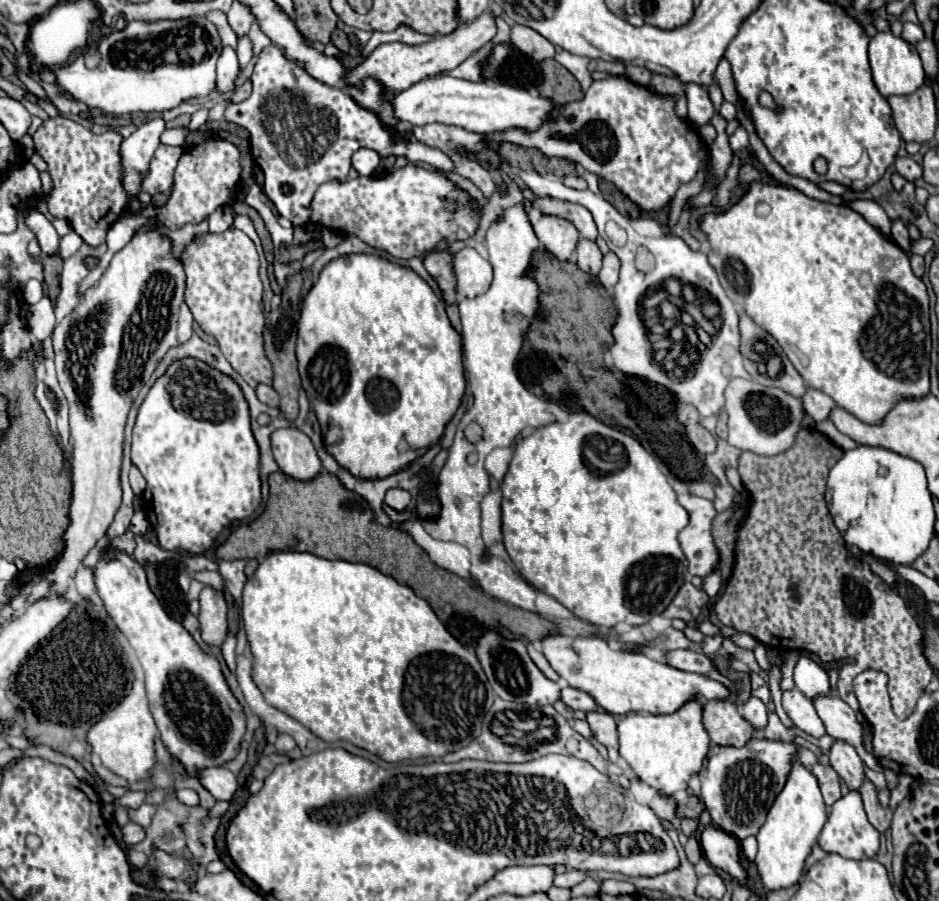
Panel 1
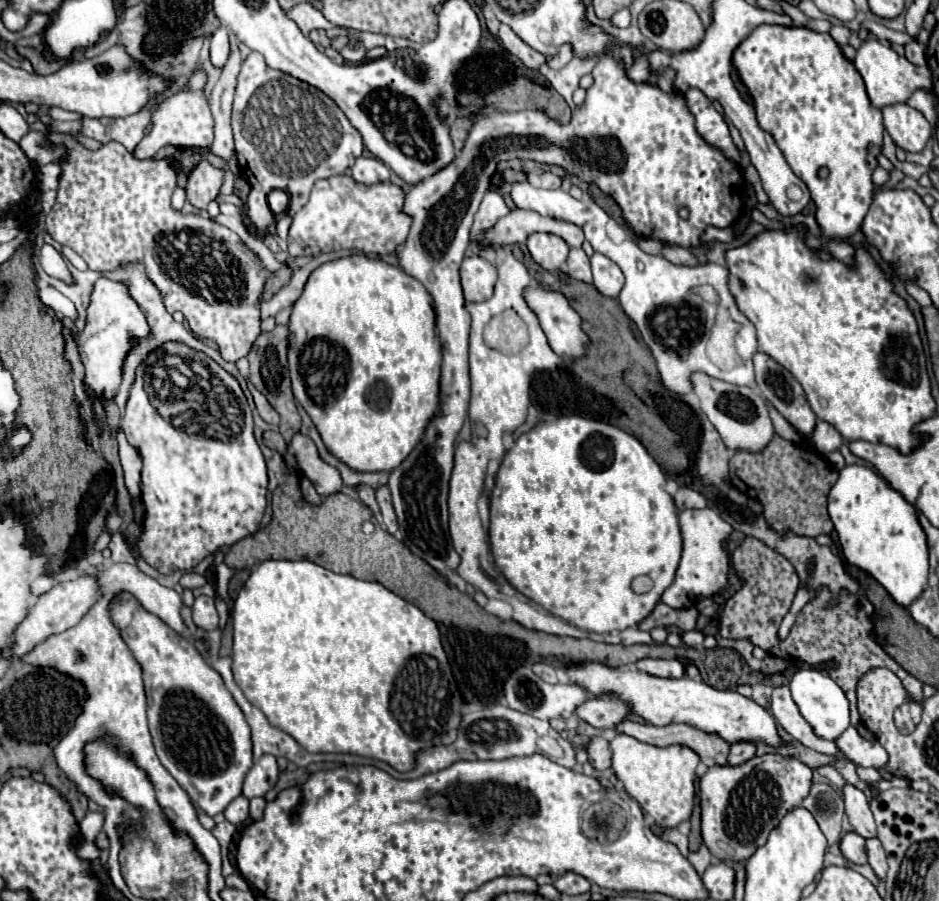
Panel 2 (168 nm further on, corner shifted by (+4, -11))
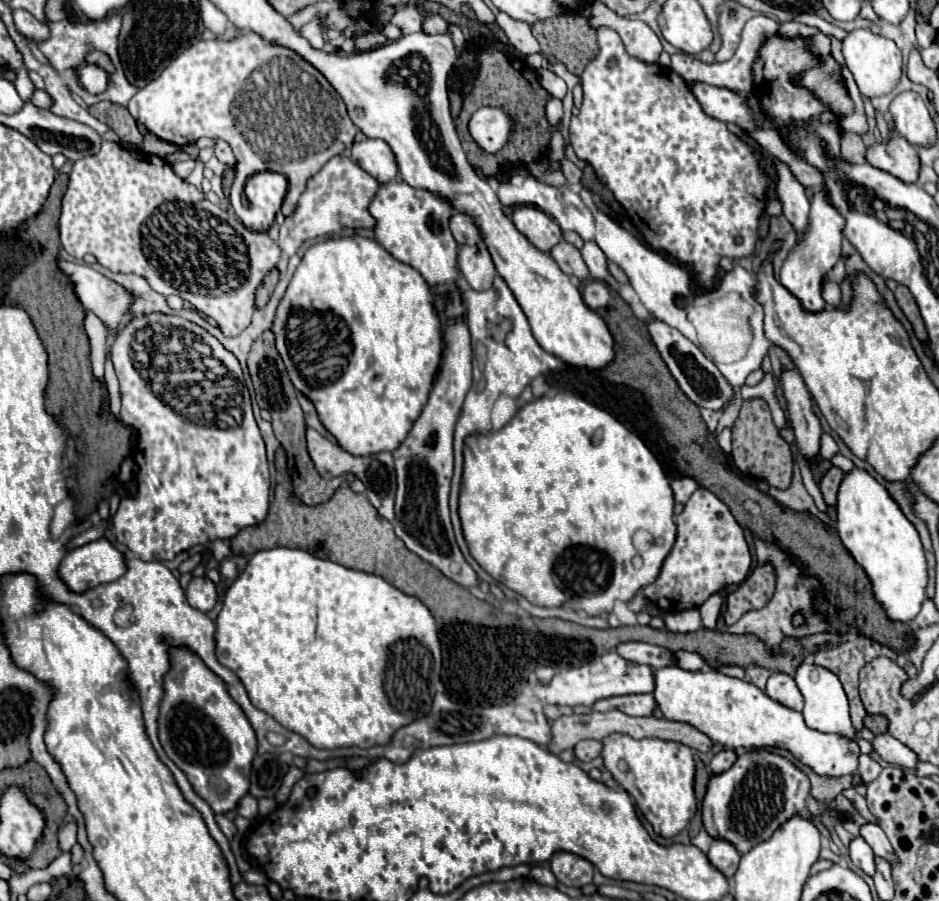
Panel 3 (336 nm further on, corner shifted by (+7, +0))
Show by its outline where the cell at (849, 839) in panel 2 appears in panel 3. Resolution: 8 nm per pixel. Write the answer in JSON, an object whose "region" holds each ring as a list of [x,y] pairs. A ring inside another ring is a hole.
{"region":[[[855,838],[849,846],[849,856],[857,868],[861,868],[867,876],[875,874],[875,856],[871,846],[863,838]]]}

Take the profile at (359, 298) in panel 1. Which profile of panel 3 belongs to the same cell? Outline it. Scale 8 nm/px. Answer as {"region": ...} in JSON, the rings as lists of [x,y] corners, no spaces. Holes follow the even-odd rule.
{"region":[[[363,236],[329,238],[325,242],[311,246],[305,252],[305,256],[301,258],[301,264],[297,266],[297,270],[287,286],[283,300],[277,306],[275,320],[273,320],[273,334],[275,334],[277,350],[285,362],[285,368],[287,368],[287,374],[289,374],[293,386],[313,402],[321,424],[335,436],[339,446],[355,456],[393,452],[405,440],[405,434],[411,430],[413,420],[421,414],[421,410],[427,402],[427,396],[429,396],[429,390],[433,384],[433,376],[437,372],[439,358],[441,358],[441,322],[435,312],[433,296],[431,296],[431,290],[429,290],[425,278],[415,268],[395,260],[377,240],[363,238]]]}

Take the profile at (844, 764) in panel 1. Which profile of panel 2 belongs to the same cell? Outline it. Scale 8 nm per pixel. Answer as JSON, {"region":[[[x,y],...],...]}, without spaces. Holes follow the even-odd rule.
{"region":[[[846,783],[842,787],[842,795],[844,795],[846,815],[850,819],[852,829],[866,839],[874,837],[876,835],[876,825],[874,825],[874,817],[872,817],[866,795],[858,787],[854,787],[852,783]]]}

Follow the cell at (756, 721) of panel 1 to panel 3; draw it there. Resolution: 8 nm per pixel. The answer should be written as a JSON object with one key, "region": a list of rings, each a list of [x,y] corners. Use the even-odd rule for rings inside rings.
{"region":[[[725,748],[725,750],[721,750],[721,752],[717,752],[715,756],[713,756],[713,760],[711,760],[711,774],[715,776],[715,774],[721,774],[721,772],[725,772],[725,770],[729,770],[731,766],[733,766],[733,762],[737,760],[737,754],[733,752],[733,750],[729,750],[729,748]]]}

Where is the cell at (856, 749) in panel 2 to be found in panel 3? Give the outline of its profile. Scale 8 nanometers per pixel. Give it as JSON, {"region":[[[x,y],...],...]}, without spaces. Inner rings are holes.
{"region":[[[879,734],[871,742],[875,746],[875,752],[881,754],[881,758],[887,760],[889,764],[905,766],[905,768],[913,770],[917,766],[917,762],[919,762],[917,754],[913,754],[913,750],[909,750],[905,744],[901,744],[891,734]]]}

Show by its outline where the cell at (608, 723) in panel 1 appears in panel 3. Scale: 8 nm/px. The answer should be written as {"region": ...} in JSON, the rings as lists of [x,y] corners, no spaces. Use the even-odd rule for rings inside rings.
{"region":[[[581,740],[575,748],[573,748],[573,754],[577,760],[581,762],[589,762],[593,758],[597,758],[601,754],[601,748],[603,744],[597,742],[597,740]]]}

